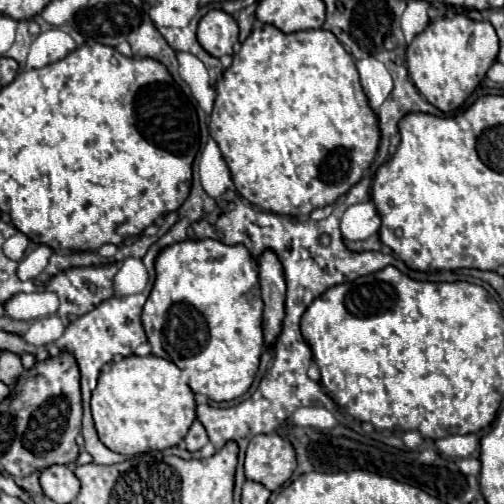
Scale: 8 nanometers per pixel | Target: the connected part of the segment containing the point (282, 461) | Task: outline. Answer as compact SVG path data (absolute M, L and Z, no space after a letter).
M277 433L251 439L245 457L245 477L263 483L269 491L281 487L297 467L295 449Z

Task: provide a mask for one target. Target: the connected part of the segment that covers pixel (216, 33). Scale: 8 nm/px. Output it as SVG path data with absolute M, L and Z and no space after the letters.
M209 9L199 21L197 39L213 57L233 55L233 45L239 41L237 21L221 9Z

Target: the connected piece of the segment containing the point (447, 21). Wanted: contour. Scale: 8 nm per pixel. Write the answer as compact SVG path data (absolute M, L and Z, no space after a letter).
M457 13L453 17L441 17L435 21L429 21L425 31L415 35L415 39L407 45L407 69L411 75L413 85L419 89L419 93L437 109L443 113L451 113L457 107L463 105L463 101L473 93L473 89L481 83L487 69L493 65L499 53L499 39L489 21L473 21L465 13Z

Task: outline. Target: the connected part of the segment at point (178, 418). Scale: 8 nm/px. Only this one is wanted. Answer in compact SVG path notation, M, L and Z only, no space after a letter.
M129 355L101 371L91 397L91 411L105 447L123 455L137 455L175 447L195 421L195 397L187 375L175 363L155 355Z

